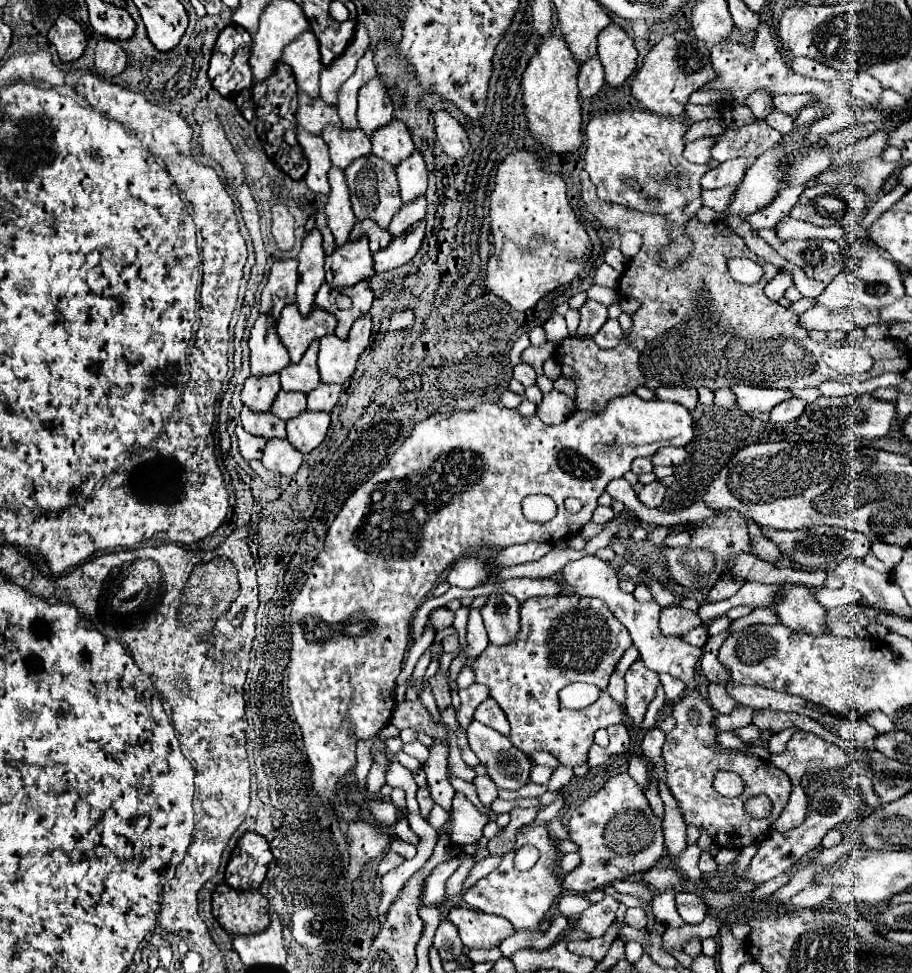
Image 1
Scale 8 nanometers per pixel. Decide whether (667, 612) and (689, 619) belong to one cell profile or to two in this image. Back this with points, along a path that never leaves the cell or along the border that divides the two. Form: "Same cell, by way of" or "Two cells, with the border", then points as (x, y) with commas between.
Same cell, by way of (678, 613)

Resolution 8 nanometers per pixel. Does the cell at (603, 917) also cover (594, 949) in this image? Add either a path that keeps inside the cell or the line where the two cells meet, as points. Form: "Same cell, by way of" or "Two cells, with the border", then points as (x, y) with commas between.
Two cells, with the border (589, 938), (599, 938), (603, 936), (606, 933), (607, 929), (611, 927), (615, 922)

